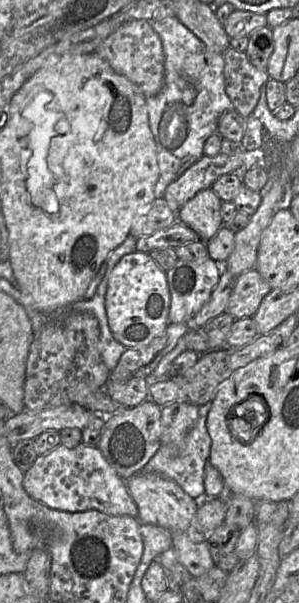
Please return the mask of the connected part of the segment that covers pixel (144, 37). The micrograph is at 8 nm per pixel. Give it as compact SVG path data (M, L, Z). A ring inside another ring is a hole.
M131 19L112 32L96 49L98 56L104 59L117 73L135 84L146 98L158 94L164 84L164 51L159 35L153 30L149 21L145 19Z

